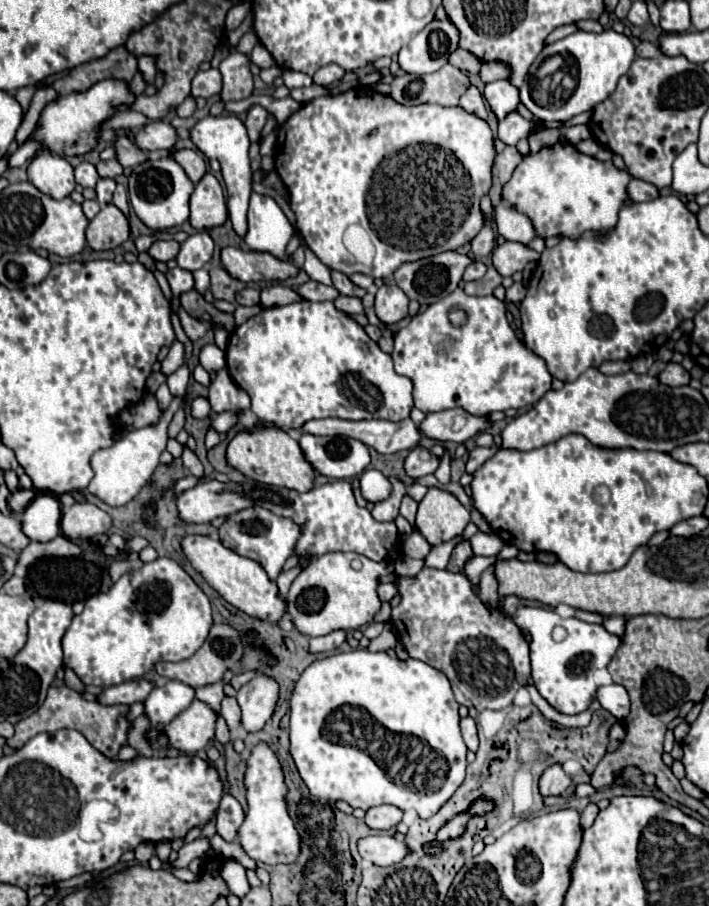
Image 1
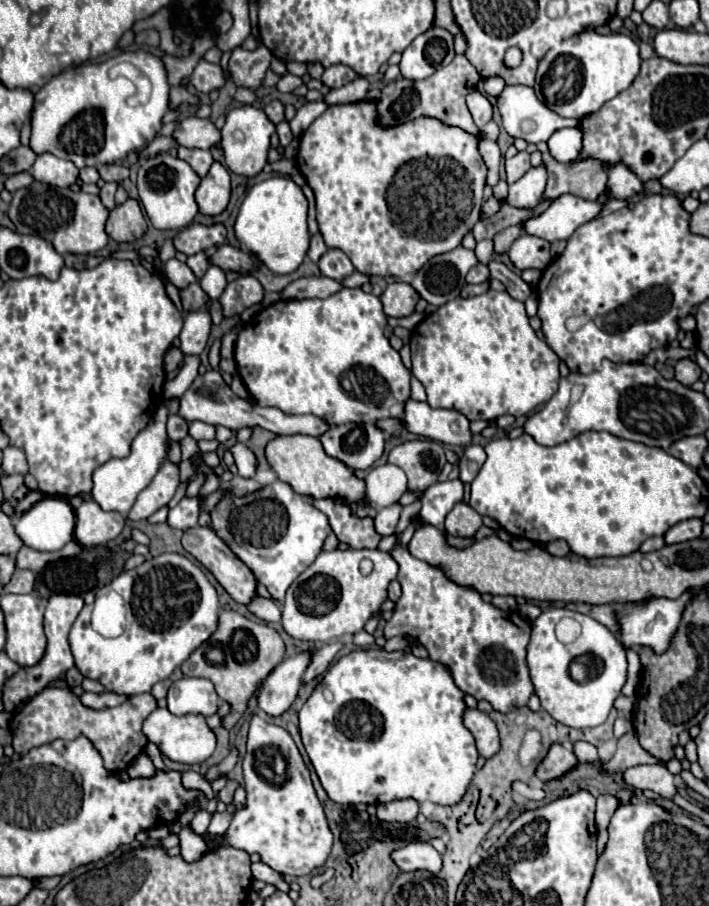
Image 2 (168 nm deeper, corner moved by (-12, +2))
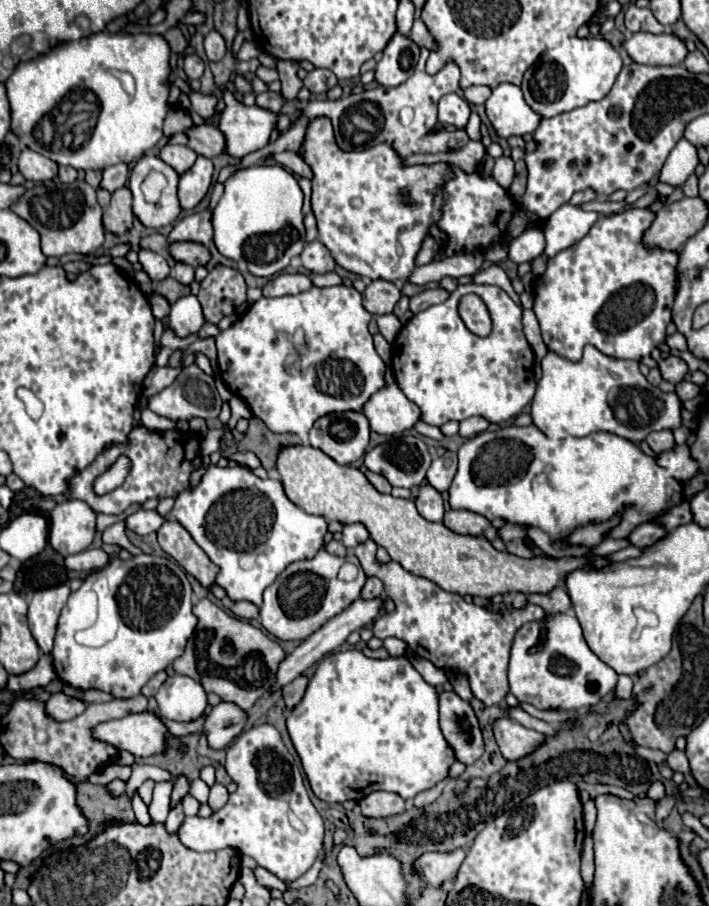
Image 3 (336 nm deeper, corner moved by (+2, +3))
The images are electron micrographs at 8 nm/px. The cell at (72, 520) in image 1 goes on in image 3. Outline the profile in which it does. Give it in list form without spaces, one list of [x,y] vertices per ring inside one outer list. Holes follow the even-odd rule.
[[[66,500],[48,512],[48,542],[62,554],[70,556],[86,550],[94,540],[96,514],[82,500]]]

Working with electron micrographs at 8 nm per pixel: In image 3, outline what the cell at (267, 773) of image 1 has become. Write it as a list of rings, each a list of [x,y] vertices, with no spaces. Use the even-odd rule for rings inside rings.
[[[254,726],[246,730],[228,750],[226,750],[226,772],[232,776],[232,780],[238,784],[238,790],[230,794],[224,808],[214,812],[210,818],[186,818],[178,830],[180,840],[184,846],[196,850],[196,852],[208,852],[208,850],[220,850],[220,848],[236,848],[240,854],[252,856],[258,866],[266,868],[274,876],[278,876],[282,882],[292,882],[300,878],[314,860],[318,858],[324,842],[324,822],[314,804],[308,798],[308,792],[302,782],[300,768],[296,766],[296,760],[286,750],[280,732],[270,726]]]

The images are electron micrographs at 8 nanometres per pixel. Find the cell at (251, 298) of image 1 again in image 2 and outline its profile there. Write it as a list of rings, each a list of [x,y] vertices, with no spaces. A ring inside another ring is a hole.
[[[242,275],[232,283],[228,283],[228,287],[220,297],[220,303],[224,315],[232,317],[240,315],[244,309],[260,303],[262,299],[264,299],[264,287],[260,285],[260,281],[254,275]]]

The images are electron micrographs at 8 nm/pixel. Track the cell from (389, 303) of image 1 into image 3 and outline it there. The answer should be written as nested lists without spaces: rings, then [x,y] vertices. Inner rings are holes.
[[[374,280],[364,290],[364,308],[370,314],[390,314],[400,300],[400,290],[388,280]]]

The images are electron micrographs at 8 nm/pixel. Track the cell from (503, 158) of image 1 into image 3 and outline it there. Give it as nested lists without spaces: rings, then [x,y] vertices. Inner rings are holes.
[[[506,156],[496,158],[494,168],[492,168],[492,176],[504,190],[508,190],[512,180],[514,180],[514,162],[512,162],[512,158],[506,158]]]

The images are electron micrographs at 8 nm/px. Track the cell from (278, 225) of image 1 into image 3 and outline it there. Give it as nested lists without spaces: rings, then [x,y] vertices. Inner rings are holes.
[[[250,166],[244,170],[236,170],[224,182],[224,194],[218,206],[212,210],[212,228],[214,228],[214,244],[218,252],[234,262],[246,262],[248,272],[252,276],[274,276],[282,272],[294,256],[298,256],[306,244],[304,232],[304,214],[302,214],[304,194],[298,186],[298,180],[292,172],[282,166]]]

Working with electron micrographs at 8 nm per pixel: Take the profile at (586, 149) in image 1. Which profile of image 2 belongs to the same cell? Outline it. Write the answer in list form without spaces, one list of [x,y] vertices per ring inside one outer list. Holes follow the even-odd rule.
[[[544,163],[538,167],[530,167],[522,179],[510,185],[506,203],[514,207],[536,207],[544,193],[546,179],[548,179],[548,173],[546,173]]]

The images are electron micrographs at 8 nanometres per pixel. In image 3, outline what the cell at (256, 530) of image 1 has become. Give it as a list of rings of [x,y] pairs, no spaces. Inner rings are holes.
[[[210,464],[202,474],[198,486],[188,488],[176,496],[174,508],[170,512],[194,538],[194,542],[208,554],[208,558],[218,566],[214,584],[222,586],[232,602],[248,600],[256,606],[262,604],[262,592],[278,578],[278,574],[296,560],[310,560],[324,546],[326,520],[314,516],[292,504],[284,492],[280,480],[268,478],[260,480],[248,466],[228,466],[220,468]]]

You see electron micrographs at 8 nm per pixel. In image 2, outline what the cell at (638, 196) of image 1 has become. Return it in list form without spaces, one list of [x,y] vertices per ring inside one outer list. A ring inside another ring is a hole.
[[[616,163],[616,165],[610,165],[606,189],[608,189],[610,197],[614,197],[614,199],[628,199],[628,197],[642,193],[644,183],[626,165]]]

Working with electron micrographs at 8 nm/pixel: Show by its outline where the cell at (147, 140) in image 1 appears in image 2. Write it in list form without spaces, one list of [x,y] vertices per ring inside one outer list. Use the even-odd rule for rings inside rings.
[[[186,117],[176,123],[172,139],[182,147],[210,149],[220,141],[220,131],[210,123],[210,119]]]

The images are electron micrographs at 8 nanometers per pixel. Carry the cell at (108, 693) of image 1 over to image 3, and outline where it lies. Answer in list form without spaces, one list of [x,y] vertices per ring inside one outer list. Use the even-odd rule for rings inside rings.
[[[60,692],[60,694],[52,694],[46,700],[44,708],[46,708],[46,714],[50,718],[54,718],[56,722],[64,722],[64,720],[72,720],[78,714],[82,714],[86,706],[84,706],[84,702],[80,702],[76,698],[70,698],[70,696]]]

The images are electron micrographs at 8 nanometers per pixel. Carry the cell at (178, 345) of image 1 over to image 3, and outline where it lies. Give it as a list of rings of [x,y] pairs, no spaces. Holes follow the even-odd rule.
[[[188,294],[188,296],[180,298],[176,304],[172,304],[172,312],[168,318],[170,318],[174,332],[178,332],[178,336],[182,336],[182,338],[196,334],[202,328],[202,324],[206,322],[200,302],[194,294]]]

